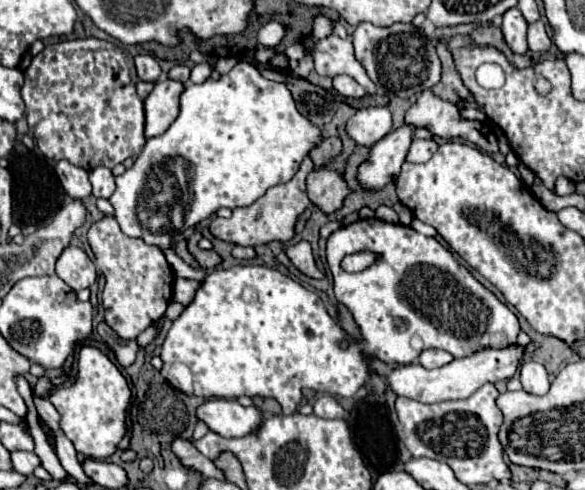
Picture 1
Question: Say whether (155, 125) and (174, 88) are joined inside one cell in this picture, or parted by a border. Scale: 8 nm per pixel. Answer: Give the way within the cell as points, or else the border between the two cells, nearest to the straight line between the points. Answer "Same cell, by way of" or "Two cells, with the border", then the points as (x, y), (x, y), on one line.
Same cell, by way of (157, 106)

